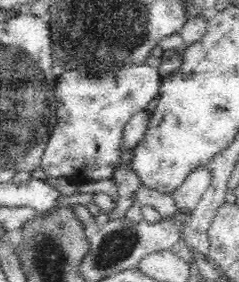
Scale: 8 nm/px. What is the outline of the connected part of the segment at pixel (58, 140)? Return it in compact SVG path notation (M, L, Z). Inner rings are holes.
M129 66L104 77L68 70L56 80L57 120L41 156L40 168L47 176L66 176L74 184L110 178L121 164L125 124L154 98L159 98L164 82L160 66Z

